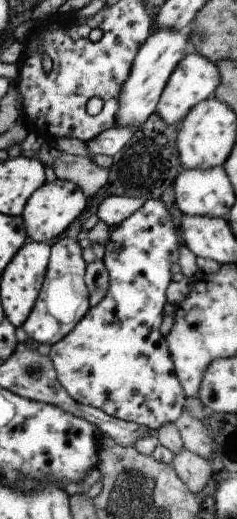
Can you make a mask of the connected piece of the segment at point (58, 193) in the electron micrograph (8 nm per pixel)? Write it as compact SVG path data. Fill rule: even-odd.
M55 179L53 182L45 181L38 190L27 198L20 218L23 222L25 235L35 243L50 244L51 239L63 233L68 226L79 217L85 208L86 196L70 181Z

